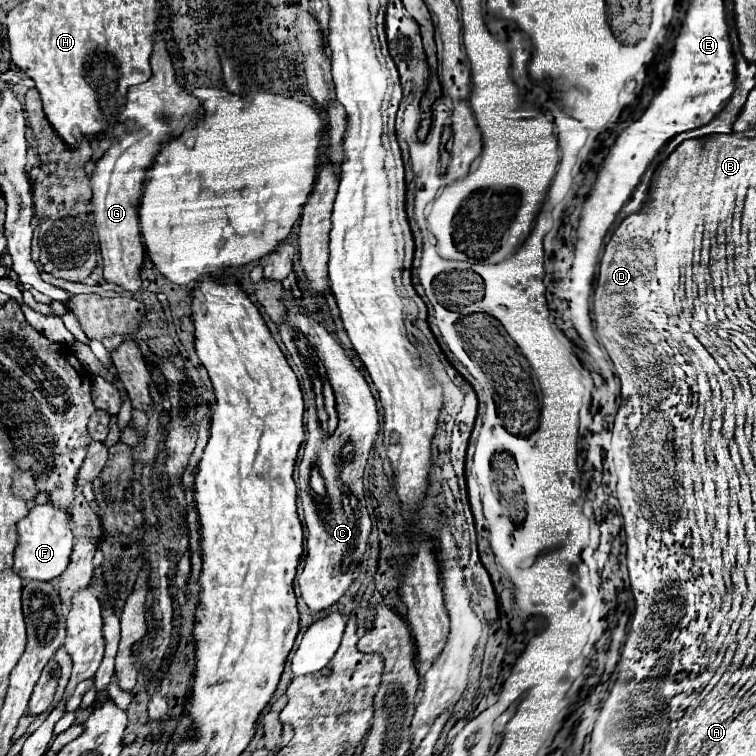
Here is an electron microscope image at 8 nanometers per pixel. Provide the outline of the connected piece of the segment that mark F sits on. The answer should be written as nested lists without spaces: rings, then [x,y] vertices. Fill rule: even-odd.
[[[53,504],[33,506],[29,514],[17,524],[19,530],[19,546],[15,550],[15,564],[13,570],[25,580],[41,580],[51,582],[53,578],[61,576],[69,564],[73,552],[73,530],[71,518],[65,510]]]

